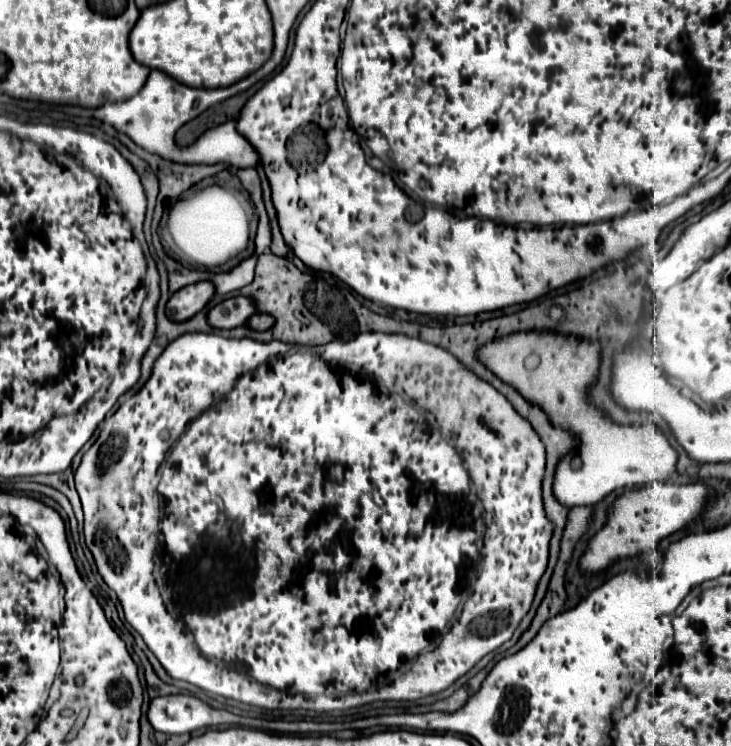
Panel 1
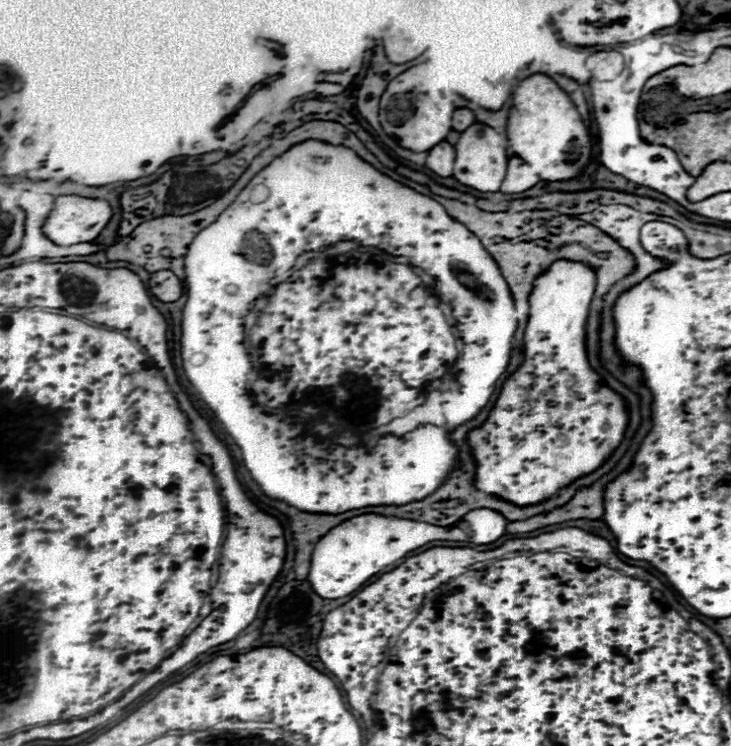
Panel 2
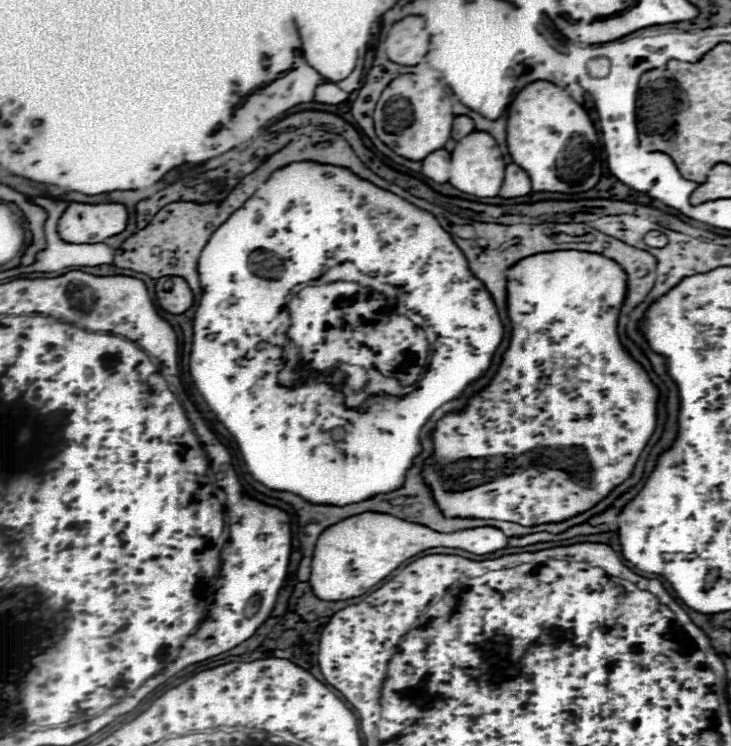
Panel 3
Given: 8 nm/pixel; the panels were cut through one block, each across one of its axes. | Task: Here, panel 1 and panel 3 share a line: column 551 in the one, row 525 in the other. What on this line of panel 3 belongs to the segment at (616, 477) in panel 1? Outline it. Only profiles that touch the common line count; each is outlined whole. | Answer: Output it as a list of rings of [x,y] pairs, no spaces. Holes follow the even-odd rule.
[[[364,512],[360,516],[350,516],[348,520],[342,520],[320,534],[312,556],[310,586],[316,592],[316,596],[320,596],[320,600],[326,602],[358,598],[364,592],[368,592],[374,584],[384,580],[388,574],[392,574],[392,570],[396,570],[408,558],[438,546],[460,548],[472,554],[492,554],[506,548],[508,538],[498,528],[474,528],[460,530],[454,534],[440,534],[420,524],[396,520],[394,516]]]

